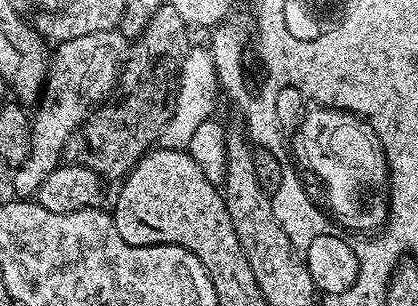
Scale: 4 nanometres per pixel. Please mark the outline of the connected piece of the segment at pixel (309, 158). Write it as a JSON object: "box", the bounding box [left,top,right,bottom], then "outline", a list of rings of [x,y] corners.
{"box":[292,106,388,231],"outline":[[[318,106],[310,108],[300,121],[298,129],[294,130],[292,154],[300,165],[307,165],[312,173],[326,185],[327,199],[332,211],[338,216],[336,221],[342,228],[352,231],[364,231],[369,223],[377,221],[375,217],[368,217],[365,206],[368,204],[367,193],[376,194],[383,181],[388,178],[387,156],[384,154],[383,144],[373,127],[363,118],[346,113],[331,106]]]}

